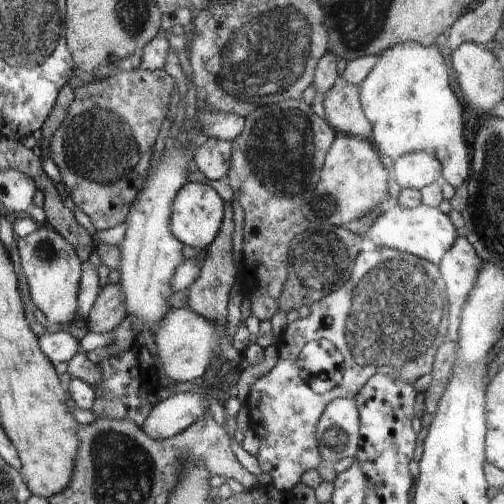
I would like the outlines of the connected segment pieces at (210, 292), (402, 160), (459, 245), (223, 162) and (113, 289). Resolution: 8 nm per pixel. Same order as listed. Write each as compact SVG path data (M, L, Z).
M229 202L225 203L223 221L218 236L207 246L207 257L198 278L187 290L189 297L188 308L196 314L209 320L218 331L220 337L225 336L227 328L229 292L237 281L237 268L232 259L232 232L234 225L232 221L233 209Z
M415 149L394 160L392 177L401 188L421 191L425 186L441 181L441 164L434 155Z
M458 236L454 244L446 250L438 264L438 270L446 284L448 298L448 340L456 343L458 326L462 320L462 310L468 304L470 292L476 286L478 272L483 260L476 254L474 247L464 238Z
M208 138L198 142L198 152L195 154L196 164L208 178L208 181L218 181L227 176L231 165L232 142Z
M106 285L98 293L92 310L86 317L87 327L92 332L110 332L127 316L125 296L121 286Z

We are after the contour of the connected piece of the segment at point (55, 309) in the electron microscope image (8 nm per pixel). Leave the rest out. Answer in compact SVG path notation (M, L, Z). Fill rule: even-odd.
M39 224L32 234L17 238L17 248L32 302L44 313L48 324L66 324L81 318L78 310L82 262L74 246L52 227Z

